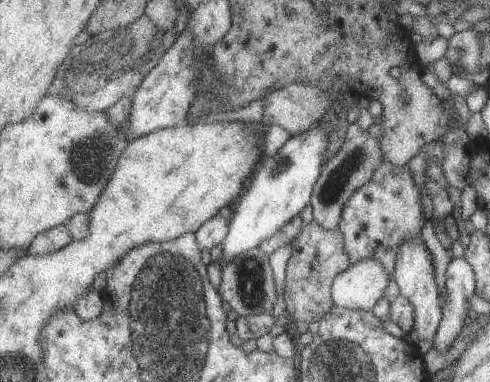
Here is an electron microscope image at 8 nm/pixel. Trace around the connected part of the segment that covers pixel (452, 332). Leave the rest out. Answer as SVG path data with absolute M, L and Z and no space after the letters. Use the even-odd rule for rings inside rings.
M463 257L452 258L444 270L444 287L447 299L442 307L442 317L431 340L431 348L447 352L459 336L465 316L473 316L469 299L474 294L474 274Z

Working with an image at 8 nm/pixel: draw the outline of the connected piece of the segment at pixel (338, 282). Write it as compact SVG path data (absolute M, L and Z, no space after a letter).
M357 261L334 278L330 286L332 303L346 309L370 311L383 296L390 279L379 261Z

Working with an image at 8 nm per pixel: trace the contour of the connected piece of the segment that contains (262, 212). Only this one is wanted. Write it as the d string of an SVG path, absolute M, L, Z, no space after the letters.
M317 125L292 135L273 157L263 156L259 170L255 169L250 176L251 184L245 194L233 204L227 234L220 242L222 255L217 262L220 268L242 252L257 247L263 239L269 238L285 222L310 204L313 185L326 160L324 155L328 147L327 136Z

